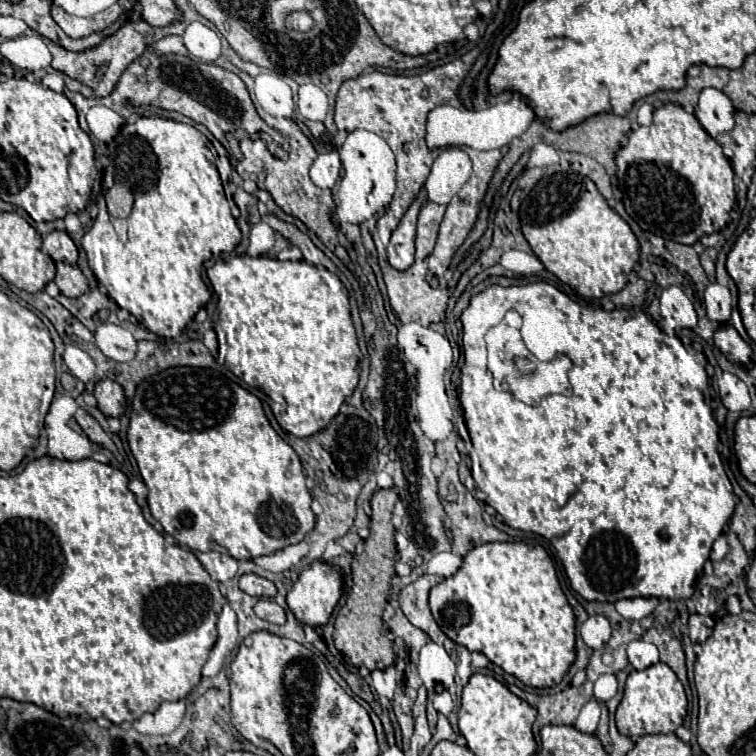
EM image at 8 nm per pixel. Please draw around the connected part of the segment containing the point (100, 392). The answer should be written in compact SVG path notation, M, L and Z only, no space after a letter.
M102 378L100 382L96 382L94 396L96 396L98 408L102 410L104 416L120 418L124 414L126 396L124 396L124 390L122 390L122 386L118 382L114 382L110 378Z

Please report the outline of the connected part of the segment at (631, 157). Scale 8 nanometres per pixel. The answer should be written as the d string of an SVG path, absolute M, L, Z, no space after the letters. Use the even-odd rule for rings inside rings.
M666 104L654 110L654 122L650 126L640 126L632 130L624 146L616 152L618 166L618 188L622 190L622 200L626 212L638 222L646 232L674 240L678 244L694 244L704 234L720 232L730 216L736 200L734 190L734 170L730 160L724 156L722 146L702 130L698 118L680 106Z

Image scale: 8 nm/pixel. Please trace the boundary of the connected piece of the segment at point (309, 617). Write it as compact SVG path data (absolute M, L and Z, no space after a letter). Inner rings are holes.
M314 560L308 568L304 568L298 576L298 580L294 582L292 590L288 592L288 606L290 610L294 612L294 616L302 622L302 624L310 624L314 628L322 628L334 606L338 604L342 596L342 574L340 574L340 568L324 562L324 560Z

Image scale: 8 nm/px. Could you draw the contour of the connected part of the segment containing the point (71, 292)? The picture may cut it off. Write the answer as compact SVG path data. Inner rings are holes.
M56 262L54 282L60 288L60 292L68 298L78 298L88 290L88 280L80 272L80 268L66 264L66 262Z

